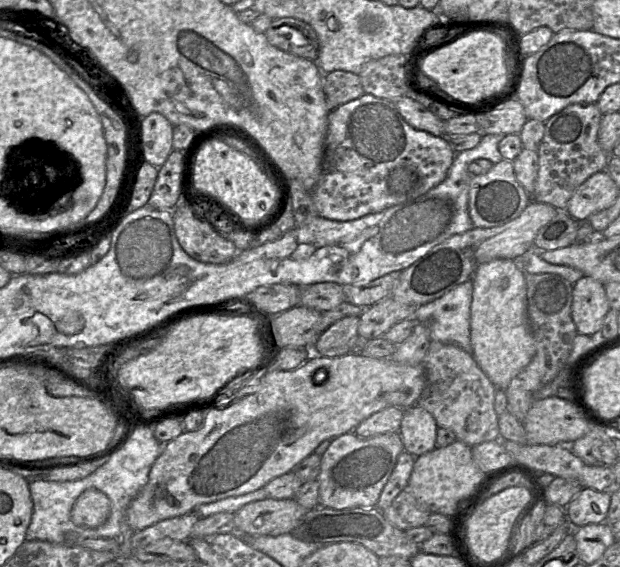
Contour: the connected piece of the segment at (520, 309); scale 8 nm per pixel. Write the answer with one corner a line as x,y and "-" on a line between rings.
495,259
478,266
471,280
473,283
470,318
472,355
497,389
506,390
511,380
531,362
535,355
535,341
527,314
526,273
515,260

